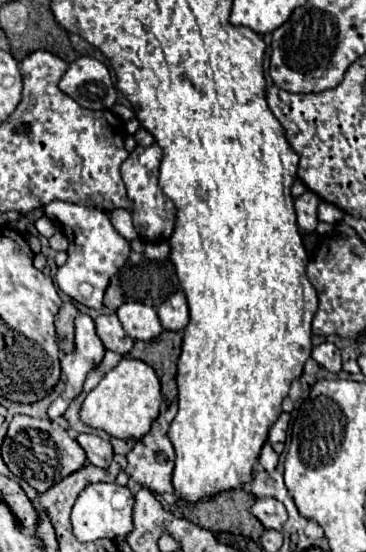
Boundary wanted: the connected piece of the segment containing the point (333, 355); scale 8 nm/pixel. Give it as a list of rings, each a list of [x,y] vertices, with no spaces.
[[[324,342],[320,346],[316,346],[312,350],[312,358],[322,366],[326,368],[328,372],[340,372],[342,370],[342,362],[340,362],[340,350],[332,344],[332,342]]]

